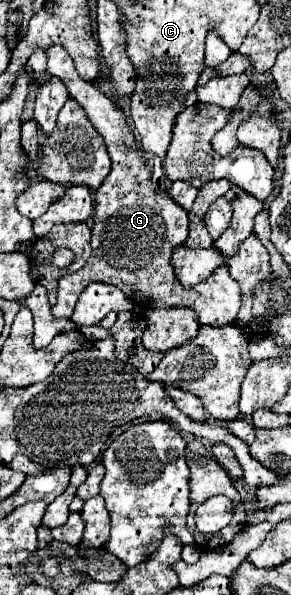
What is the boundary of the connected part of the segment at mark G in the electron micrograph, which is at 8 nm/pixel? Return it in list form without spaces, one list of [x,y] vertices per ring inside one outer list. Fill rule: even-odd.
[[[51,45],[47,49],[49,67],[47,73],[59,77],[67,83],[69,95],[77,99],[77,103],[85,109],[87,117],[93,121],[97,131],[103,135],[107,151],[111,155],[111,173],[103,181],[103,185],[95,191],[95,213],[93,213],[93,237],[91,247],[93,253],[87,263],[69,275],[59,279],[57,303],[51,307],[55,317],[71,317],[73,307],[79,299],[79,293],[93,281],[111,283],[119,287],[133,303],[143,303],[149,307],[191,307],[201,325],[221,327],[235,321],[237,311],[241,307],[239,285],[229,277],[225,265],[217,267],[201,285],[195,289],[185,289],[177,277],[173,275],[171,255],[173,249],[185,243],[189,221],[187,211],[175,205],[167,193],[167,189],[157,195],[153,191],[151,172],[147,161],[139,153],[135,139],[127,127],[125,115],[113,105],[109,97],[105,97],[95,81],[85,81],[75,71],[73,59],[59,45]]]

